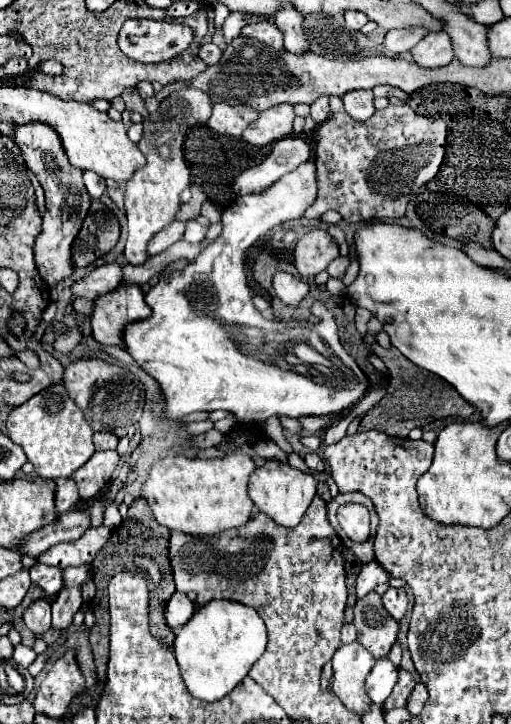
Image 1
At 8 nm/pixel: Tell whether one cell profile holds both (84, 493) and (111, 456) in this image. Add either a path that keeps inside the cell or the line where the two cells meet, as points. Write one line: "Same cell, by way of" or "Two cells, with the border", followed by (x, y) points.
Same cell, by way of (98, 474)

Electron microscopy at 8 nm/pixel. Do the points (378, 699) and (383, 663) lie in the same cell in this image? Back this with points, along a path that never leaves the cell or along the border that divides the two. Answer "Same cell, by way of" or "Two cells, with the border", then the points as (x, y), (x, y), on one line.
Same cell, by way of (384, 681)

